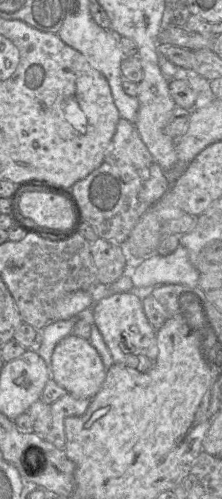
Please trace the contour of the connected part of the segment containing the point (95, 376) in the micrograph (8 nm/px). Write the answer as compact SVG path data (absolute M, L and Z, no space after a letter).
M70 334L54 348L50 378L76 398L91 400L101 389L106 377L103 361L89 340Z

